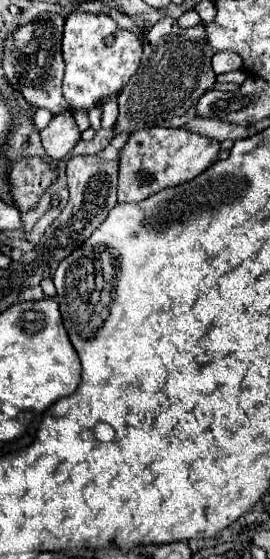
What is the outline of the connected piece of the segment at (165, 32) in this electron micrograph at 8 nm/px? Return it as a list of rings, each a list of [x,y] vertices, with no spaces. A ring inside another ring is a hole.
[[[160,17],[160,21],[146,35],[144,57],[140,69],[132,75],[126,87],[118,95],[120,115],[114,123],[116,133],[134,133],[140,129],[164,125],[174,117],[184,115],[196,101],[210,89],[214,89],[216,75],[210,69],[212,51],[206,43],[204,27],[180,29],[174,17]]]

